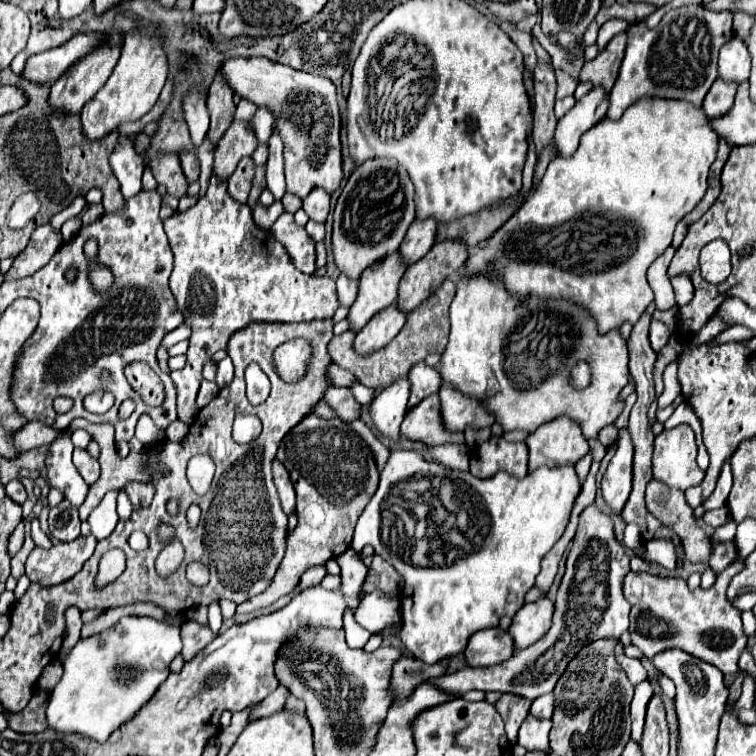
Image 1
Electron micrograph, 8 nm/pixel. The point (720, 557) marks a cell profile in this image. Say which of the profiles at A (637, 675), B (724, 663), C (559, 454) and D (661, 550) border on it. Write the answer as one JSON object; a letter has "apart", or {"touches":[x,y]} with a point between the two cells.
{"A":"apart","B":{"touches":[728,566]},"C":"apart","D":"apart"}

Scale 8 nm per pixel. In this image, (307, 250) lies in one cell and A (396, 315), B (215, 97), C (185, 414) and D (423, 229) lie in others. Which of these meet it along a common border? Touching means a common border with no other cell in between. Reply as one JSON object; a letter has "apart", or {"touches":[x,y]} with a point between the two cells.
{"A":"apart","B":"apart","C":{"touches":[288,255]},"D":"apart"}

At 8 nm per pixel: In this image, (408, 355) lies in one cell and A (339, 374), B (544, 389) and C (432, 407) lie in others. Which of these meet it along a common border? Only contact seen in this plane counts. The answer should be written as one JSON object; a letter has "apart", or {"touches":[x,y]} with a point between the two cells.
{"A":{"touches":[347,370]},"B":{"touches":[448,316]},"C":"apart"}

